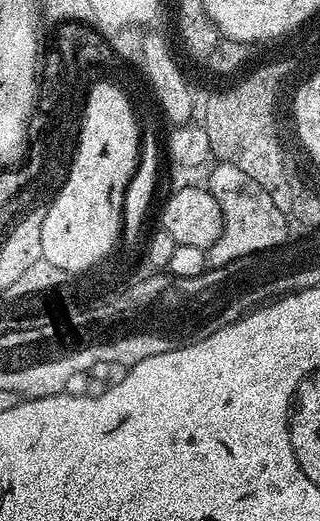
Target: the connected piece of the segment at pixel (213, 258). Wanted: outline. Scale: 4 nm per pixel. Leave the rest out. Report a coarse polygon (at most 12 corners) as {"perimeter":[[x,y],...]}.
{"perimeter":[[213,165],[221,208],[208,267],[227,268],[286,243],[271,194],[248,174]]}

